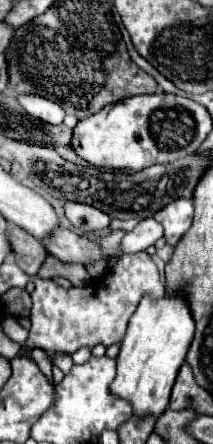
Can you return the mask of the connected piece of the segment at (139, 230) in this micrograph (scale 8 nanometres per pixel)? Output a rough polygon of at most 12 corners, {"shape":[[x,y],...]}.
{"shape":[[142,219],[122,239],[122,253],[140,253],[162,237],[156,219]]}

